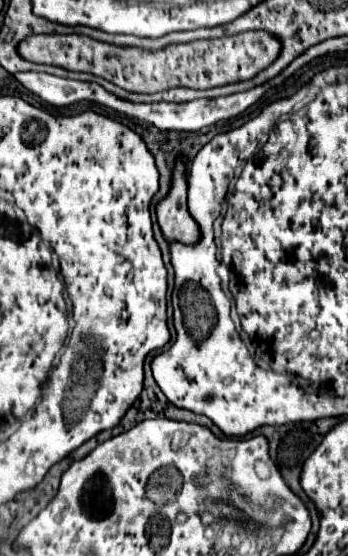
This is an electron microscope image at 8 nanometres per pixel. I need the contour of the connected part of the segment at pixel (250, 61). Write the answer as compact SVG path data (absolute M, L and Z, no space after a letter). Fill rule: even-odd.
M246 31L240 35L220 37L220 39L198 39L192 43L172 43L160 51L146 51L138 47L118 47L90 39L80 33L52 33L52 35L32 35L24 39L18 47L20 55L34 63L46 63L64 67L68 71L84 71L112 81L114 85L136 91L136 93L156 93L172 87L192 87L208 89L218 85L228 85L260 73L276 55L280 53L280 43L274 35L264 31Z

